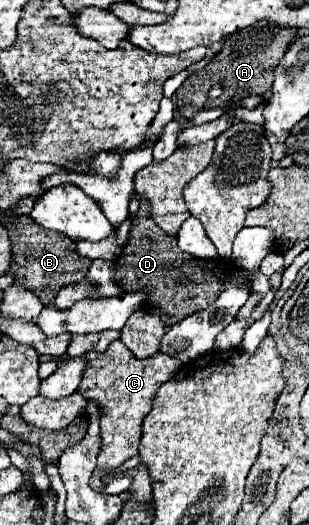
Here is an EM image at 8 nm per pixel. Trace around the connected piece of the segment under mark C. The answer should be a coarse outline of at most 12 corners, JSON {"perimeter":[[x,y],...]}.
{"perimeter":[[121,342],[86,354],[80,395],[104,409],[98,469],[138,453],[142,421],[182,367]]}

